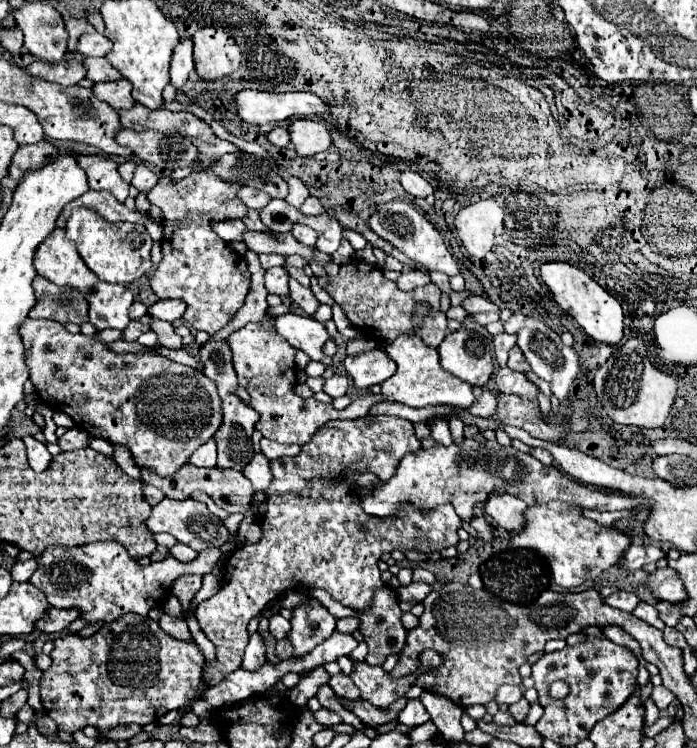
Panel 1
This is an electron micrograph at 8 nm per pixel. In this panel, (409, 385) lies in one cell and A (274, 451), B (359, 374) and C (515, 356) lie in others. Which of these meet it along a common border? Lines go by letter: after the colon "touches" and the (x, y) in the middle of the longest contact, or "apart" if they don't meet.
A: apart
B: touches (392, 361)
C: apart

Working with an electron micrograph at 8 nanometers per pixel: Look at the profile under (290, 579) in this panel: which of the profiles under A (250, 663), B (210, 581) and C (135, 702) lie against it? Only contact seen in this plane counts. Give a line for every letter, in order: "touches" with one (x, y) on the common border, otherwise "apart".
A: touches (244, 650)
B: touches (210, 597)
C: touches (201, 670)

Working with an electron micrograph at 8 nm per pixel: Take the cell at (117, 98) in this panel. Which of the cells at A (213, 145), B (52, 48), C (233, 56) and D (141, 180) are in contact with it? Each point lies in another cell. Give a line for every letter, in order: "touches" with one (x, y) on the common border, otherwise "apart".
A: touches (126, 109)
B: apart
C: apart
D: apart

